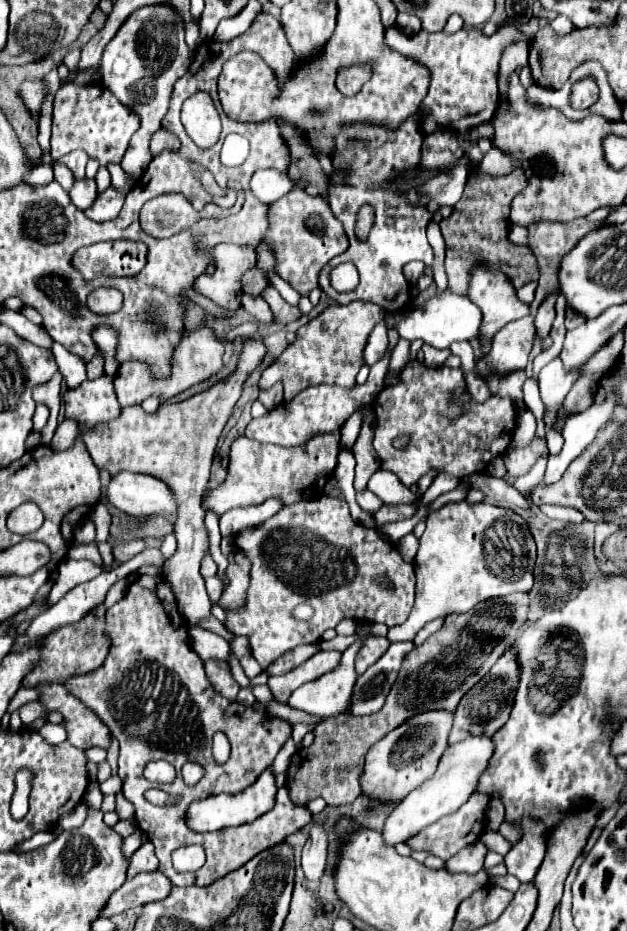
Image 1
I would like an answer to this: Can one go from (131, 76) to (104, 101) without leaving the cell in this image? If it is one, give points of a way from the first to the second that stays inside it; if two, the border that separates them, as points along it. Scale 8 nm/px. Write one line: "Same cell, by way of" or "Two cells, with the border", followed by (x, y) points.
Two cells, with the border (100, 79), (102, 85), (105, 85), (108, 91), (111, 91), (119, 99), (119, 102), (128, 106), (140, 116), (140, 123)

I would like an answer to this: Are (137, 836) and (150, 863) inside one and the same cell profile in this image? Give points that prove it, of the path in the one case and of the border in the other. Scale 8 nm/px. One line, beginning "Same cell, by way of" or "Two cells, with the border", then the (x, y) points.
Two cells, with the border (128, 863), (131, 862), (131, 856), (133, 856), (133, 854), (147, 840)

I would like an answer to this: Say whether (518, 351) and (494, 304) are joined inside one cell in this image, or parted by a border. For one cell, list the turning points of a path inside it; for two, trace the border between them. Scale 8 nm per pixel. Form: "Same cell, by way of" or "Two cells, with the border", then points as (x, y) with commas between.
Two cells, with the border (483, 357), (489, 355), (493, 338), (501, 328), (504, 328), (509, 322), (530, 315)

